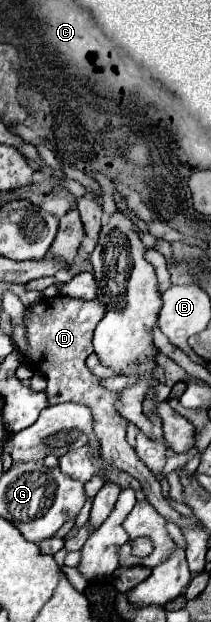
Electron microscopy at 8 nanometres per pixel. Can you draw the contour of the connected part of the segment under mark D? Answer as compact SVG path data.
M52 297L44 299L38 305L26 309L26 337L30 343L30 353L26 355L24 363L30 365L32 371L40 371L46 375L48 387L48 401L50 405L58 403L80 403L86 405L94 413L94 433L102 443L102 457L106 463L134 475L134 479L140 481L142 491L148 499L148 503L168 521L182 527L184 515L174 511L166 497L162 495L160 481L150 473L150 469L138 461L136 451L126 443L126 421L116 413L114 401L118 399L118 391L108 391L98 385L98 377L86 367L86 357L94 351L92 349L92 333L106 313L104 305L98 305L96 301L84 301L84 299L72 299L72 297Z

